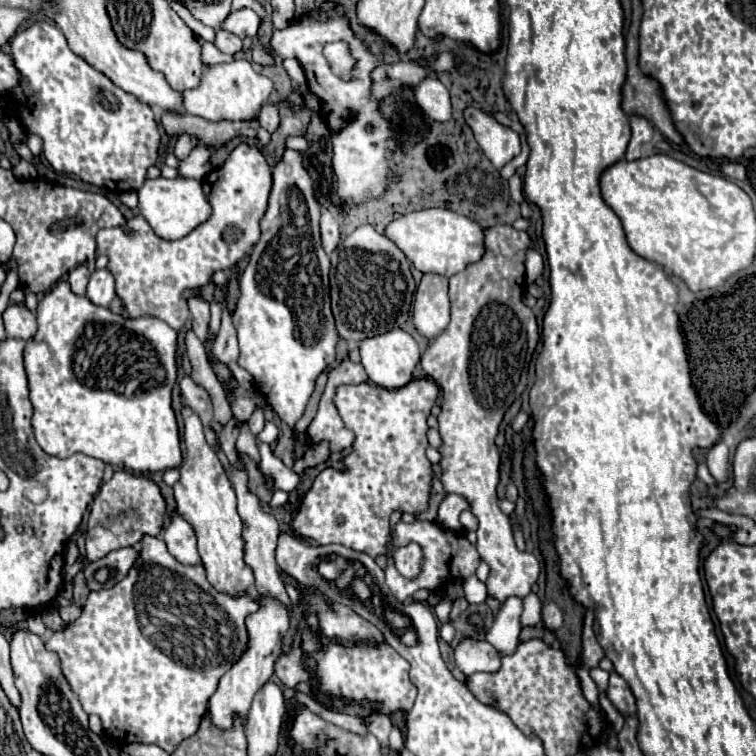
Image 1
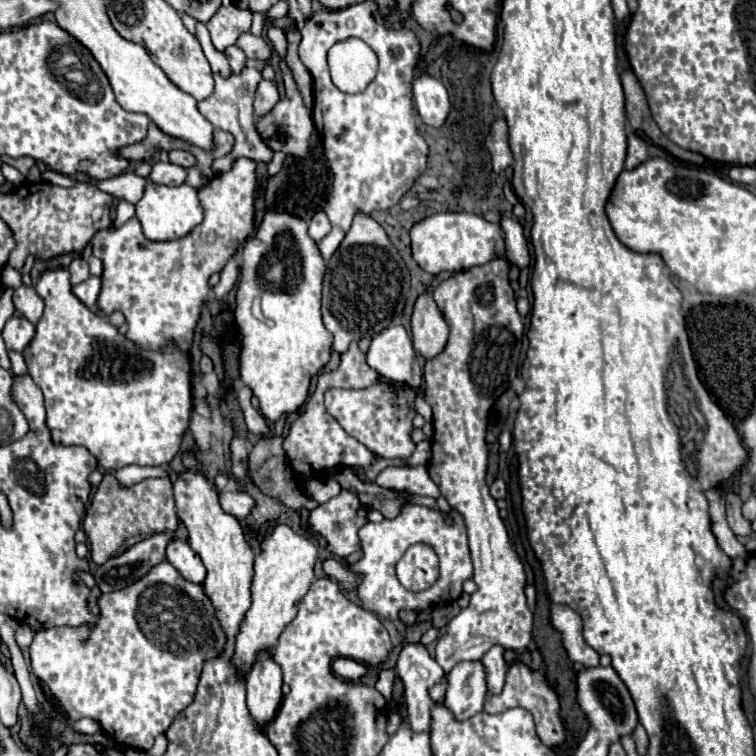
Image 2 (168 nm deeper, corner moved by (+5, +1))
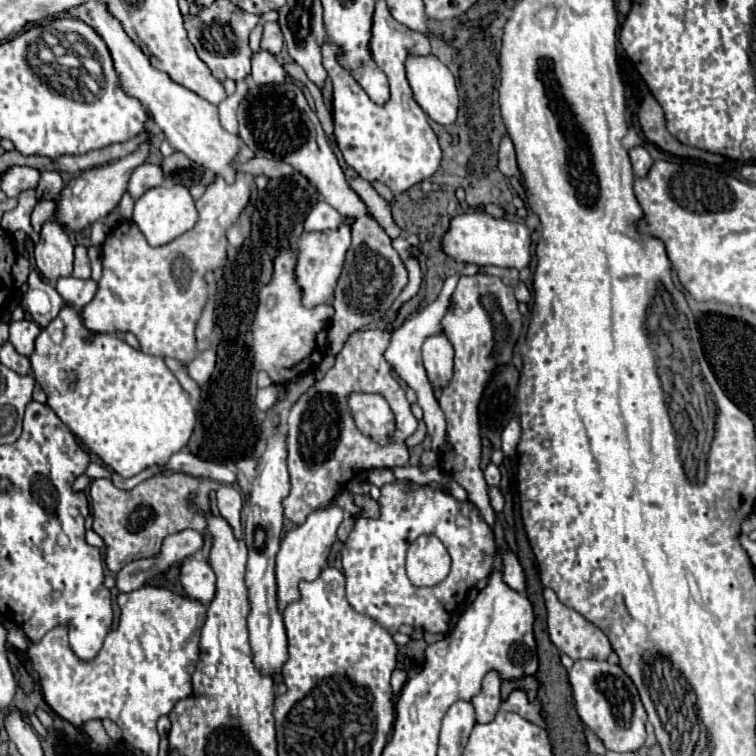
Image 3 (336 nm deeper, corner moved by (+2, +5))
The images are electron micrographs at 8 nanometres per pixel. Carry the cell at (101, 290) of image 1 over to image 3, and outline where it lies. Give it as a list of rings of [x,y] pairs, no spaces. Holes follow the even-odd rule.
[[[63,277],[55,285],[57,293],[75,307],[85,307],[89,301],[93,301],[97,293],[97,281],[93,279],[77,279],[77,277]]]

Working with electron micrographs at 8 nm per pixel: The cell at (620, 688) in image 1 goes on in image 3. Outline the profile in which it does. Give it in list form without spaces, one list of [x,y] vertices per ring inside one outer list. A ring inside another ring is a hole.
[[[579,659],[569,669],[569,681],[573,687],[573,697],[577,713],[585,727],[589,727],[611,751],[637,751],[645,743],[645,721],[647,713],[639,701],[639,693],[633,681],[623,673],[619,665],[607,661]]]

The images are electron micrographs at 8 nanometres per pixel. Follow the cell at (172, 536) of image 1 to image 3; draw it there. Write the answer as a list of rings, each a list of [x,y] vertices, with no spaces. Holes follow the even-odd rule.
[[[187,557],[181,563],[179,581],[189,597],[199,599],[203,603],[209,603],[215,595],[215,573],[207,561]]]

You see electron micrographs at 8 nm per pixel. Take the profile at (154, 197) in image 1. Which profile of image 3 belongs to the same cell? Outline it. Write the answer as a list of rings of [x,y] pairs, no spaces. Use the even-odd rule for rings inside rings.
[[[185,185],[153,187],[147,193],[143,193],[143,197],[139,197],[135,201],[133,221],[137,223],[141,233],[147,237],[149,245],[153,245],[153,247],[165,245],[165,243],[177,239],[179,235],[187,233],[191,227],[195,227],[197,219],[199,219],[199,215],[195,209],[195,201],[193,201],[193,197]]]

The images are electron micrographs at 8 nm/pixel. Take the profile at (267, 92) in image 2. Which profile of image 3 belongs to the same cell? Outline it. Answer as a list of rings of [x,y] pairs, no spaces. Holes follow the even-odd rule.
[[[259,51],[253,57],[253,65],[251,65],[251,79],[257,85],[281,85],[285,81],[285,71],[283,67],[277,63],[275,55],[267,53],[267,51]]]

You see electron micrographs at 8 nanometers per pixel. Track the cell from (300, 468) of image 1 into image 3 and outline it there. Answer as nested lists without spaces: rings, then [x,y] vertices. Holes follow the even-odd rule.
[[[355,495],[353,499],[355,499],[355,505],[359,505],[363,509],[363,515],[373,517],[373,519],[377,519],[381,515],[379,513],[379,503],[373,497],[369,497],[369,495]]]

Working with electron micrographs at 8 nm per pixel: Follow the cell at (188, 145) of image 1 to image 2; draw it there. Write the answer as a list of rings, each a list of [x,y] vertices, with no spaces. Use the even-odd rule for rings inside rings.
[[[170,151],[170,163],[190,169],[196,165],[196,157],[190,151]]]

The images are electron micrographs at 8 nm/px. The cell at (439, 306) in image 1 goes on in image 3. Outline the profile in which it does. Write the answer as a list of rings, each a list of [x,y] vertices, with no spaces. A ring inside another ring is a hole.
[[[439,333],[439,335],[427,337],[421,351],[423,351],[423,365],[427,369],[431,385],[437,391],[443,389],[443,385],[447,385],[453,373],[453,347],[447,335]]]

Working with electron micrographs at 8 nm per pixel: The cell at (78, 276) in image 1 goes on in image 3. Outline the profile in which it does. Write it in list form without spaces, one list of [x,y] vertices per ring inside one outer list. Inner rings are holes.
[[[75,247],[73,277],[79,277],[79,279],[89,279],[91,277],[91,265],[89,265],[89,257],[87,257],[85,247]]]

